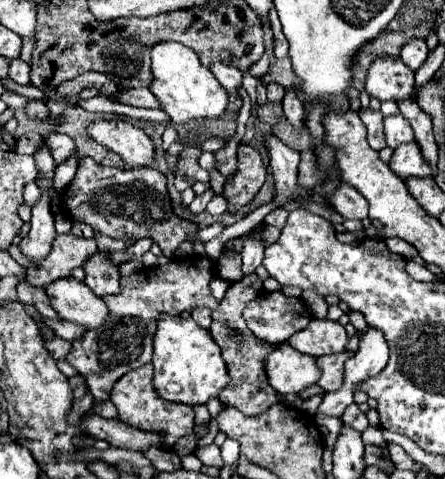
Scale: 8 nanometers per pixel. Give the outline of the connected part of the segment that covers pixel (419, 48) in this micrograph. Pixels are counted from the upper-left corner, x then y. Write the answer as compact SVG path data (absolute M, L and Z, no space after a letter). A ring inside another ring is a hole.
M412 38L402 46L402 52L400 52L400 58L404 60L404 64L412 70L418 70L420 64L426 60L426 56L428 56L428 46L426 46L426 40L422 38Z

